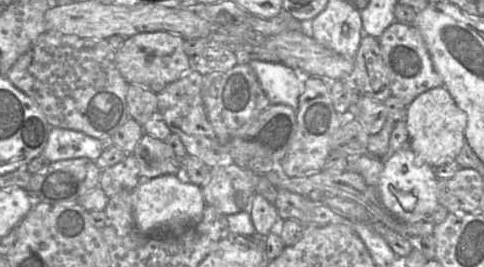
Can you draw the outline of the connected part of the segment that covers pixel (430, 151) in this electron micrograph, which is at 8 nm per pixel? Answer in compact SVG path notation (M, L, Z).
M444 86L431 88L418 95L408 106L406 127L410 148L420 162L439 167L456 159L466 141L467 114L461 110Z

